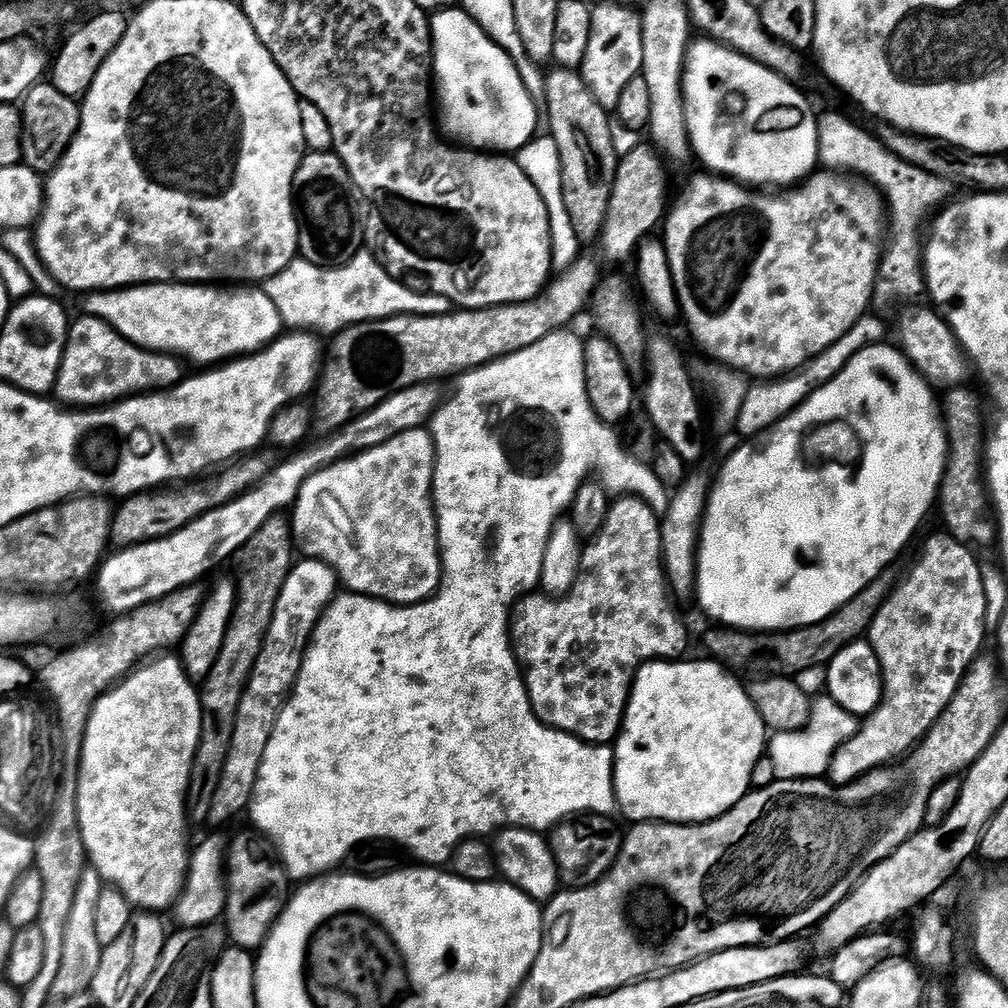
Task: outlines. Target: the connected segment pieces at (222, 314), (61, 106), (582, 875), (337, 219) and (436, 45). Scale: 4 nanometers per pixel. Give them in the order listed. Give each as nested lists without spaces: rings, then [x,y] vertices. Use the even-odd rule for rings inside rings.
[[[169,282],[167,284],[133,284],[125,288],[115,290],[97,290],[87,297],[83,311],[89,316],[97,316],[99,320],[105,320],[108,325],[120,336],[126,337],[131,344],[136,344],[139,348],[146,348],[149,352],[163,352],[171,354],[177,358],[183,358],[185,361],[193,360],[200,366],[219,366],[233,358],[243,358],[253,352],[259,352],[262,348],[267,348],[273,340],[277,339],[282,332],[282,321],[274,302],[263,290],[256,286],[213,286],[211,283],[202,284],[181,284],[179,282]]]
[[[50,82],[35,84],[22,97],[22,163],[41,174],[50,174],[60,165],[60,159],[72,145],[80,128],[80,104],[73,97],[62,94]]]
[[[584,814],[579,818],[566,819],[555,826],[550,836],[550,847],[565,885],[573,884],[571,887],[576,890],[587,888],[589,884],[598,883],[610,871],[620,856],[622,843],[622,832],[612,822],[607,816]]]
[[[309,151],[300,161],[292,183],[299,259],[320,268],[331,268],[339,265],[349,255],[348,247],[351,246],[352,235],[356,232],[356,220],[352,217],[348,188],[350,192],[348,171],[344,169],[344,164],[335,151]]]
[[[460,6],[437,11],[431,17],[430,27],[434,88],[440,91],[447,139],[488,154],[516,154],[526,147],[534,136],[531,124],[536,108],[509,53],[493,42]]]

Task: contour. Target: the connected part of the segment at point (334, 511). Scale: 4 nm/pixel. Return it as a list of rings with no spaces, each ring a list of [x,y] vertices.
[[[427,427],[410,428],[398,432],[382,440],[373,448],[363,449],[347,458],[337,459],[336,464],[329,468],[320,468],[316,473],[305,475],[299,485],[294,503],[290,508],[291,532],[295,543],[304,551],[305,557],[320,560],[336,573],[339,583],[344,584],[349,593],[370,596],[373,600],[382,600],[389,604],[419,604],[421,600],[429,599],[427,592],[428,575],[435,573],[438,568],[438,537],[436,535],[436,510],[432,499],[432,471],[436,465],[436,447],[432,441],[432,433]]]

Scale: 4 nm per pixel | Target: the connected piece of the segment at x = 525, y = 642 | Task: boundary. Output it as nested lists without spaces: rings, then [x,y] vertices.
[[[620,498],[620,500],[609,507],[604,524],[596,533],[589,548],[583,549],[580,557],[579,576],[576,583],[566,594],[559,598],[545,598],[543,595],[525,594],[516,601],[510,613],[510,639],[512,650],[516,653],[516,662],[520,665],[520,671],[524,678],[524,687],[528,690],[528,703],[532,706],[532,713],[536,719],[547,724],[549,728],[559,731],[571,732],[572,735],[580,737],[585,744],[598,744],[608,746],[615,741],[620,722],[624,716],[624,706],[628,700],[628,693],[636,674],[636,669],[649,660],[671,660],[685,655],[688,648],[688,632],[684,629],[682,621],[676,617],[672,610],[668,596],[670,589],[664,575],[664,565],[660,555],[660,520],[652,512],[649,506],[639,498]]]

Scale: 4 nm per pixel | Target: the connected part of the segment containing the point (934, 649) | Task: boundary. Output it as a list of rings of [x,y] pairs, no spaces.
[[[947,534],[932,536],[924,544],[920,561],[904,581],[895,585],[894,591],[878,610],[868,628],[866,639],[872,645],[880,663],[882,695],[880,702],[868,716],[863,717],[856,735],[844,741],[832,757],[832,767],[826,776],[839,786],[903,757],[919,741],[933,720],[944,711],[945,705],[956,692],[957,673],[952,673],[952,663],[960,660],[980,639],[986,636],[983,614],[986,601],[981,582],[981,565],[971,556],[969,549]]]

